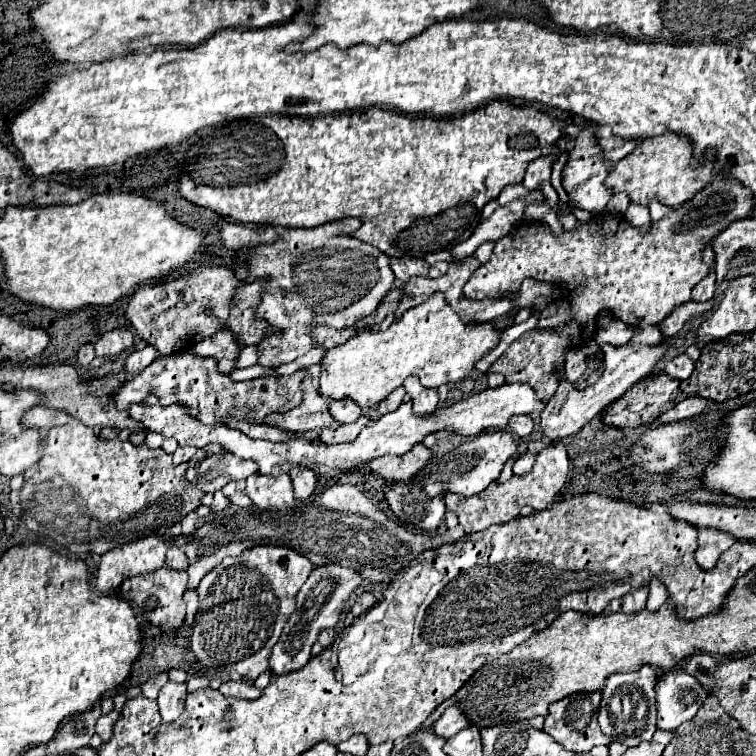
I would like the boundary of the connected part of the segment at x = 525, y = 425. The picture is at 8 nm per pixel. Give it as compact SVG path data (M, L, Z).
M513 416L513 418L509 420L509 428L511 428L517 436L525 438L525 436L529 436L529 434L533 432L533 420L531 420L529 416Z

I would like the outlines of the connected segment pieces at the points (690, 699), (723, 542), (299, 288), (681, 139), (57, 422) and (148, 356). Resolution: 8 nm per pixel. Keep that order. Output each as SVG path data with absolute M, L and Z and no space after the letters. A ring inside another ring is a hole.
M673 670L659 678L657 686L657 728L673 732L691 720L707 698L699 680L687 672Z
M703 528L699 530L699 540L697 540L697 550L695 550L695 560L701 568L709 568L713 570L717 566L719 556L733 546L735 538L731 534L723 534L719 530L711 530L711 528Z
M343 218L335 222L327 222L317 228L293 228L283 230L281 236L273 244L261 244L255 252L249 254L249 278L245 282L265 280L261 302L255 310L257 320L265 320L273 332L263 336L257 344L259 360L257 364L263 368L279 368L281 364L289 364L295 358L307 354L313 348L311 326L333 326L333 328L351 328L361 318L369 316L381 304L383 296L393 288L395 276L389 266L389 256L371 248L369 244L351 238L349 234L361 226L359 218Z
M663 132L659 136L645 138L637 144L637 148L619 160L609 176L607 188L613 192L627 192L631 202L647 206L651 200L659 200L671 208L677 208L691 200L705 184L711 182L715 172L715 152L707 150L703 156L703 164L693 156L693 144L687 136L679 136L675 132Z
M35 406L29 408L29 412L23 414L21 424L25 428L35 428L35 430L49 430L51 426L61 426L69 420L67 412L59 412L59 410L51 410L51 408L43 408L43 406Z
M145 344L145 346L141 346L141 348L137 348L135 352L131 352L129 356L127 356L127 360L125 360L125 372L131 372L131 374L139 374L143 368L147 368L153 360L157 358L157 352L155 352L155 348L153 346L149 346L149 344Z

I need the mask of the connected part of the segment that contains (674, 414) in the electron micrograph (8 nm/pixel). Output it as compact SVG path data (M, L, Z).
M687 398L683 402L679 402L675 408L671 408L669 412L665 412L659 422L679 422L679 420L687 420L687 418L693 418L697 414L701 414L705 410L705 406L709 404L709 400L705 398Z

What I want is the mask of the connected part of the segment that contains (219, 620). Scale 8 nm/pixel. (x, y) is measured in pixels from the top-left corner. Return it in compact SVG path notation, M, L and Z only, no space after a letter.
M255 546L237 558L225 558L199 584L199 612L193 624L191 650L207 668L237 670L257 680L267 670L271 648L295 610L295 598L313 564L291 548Z

